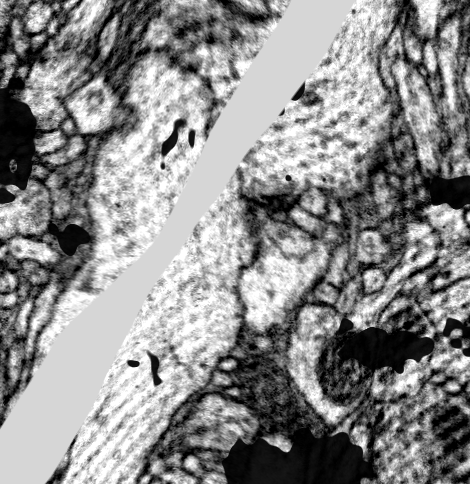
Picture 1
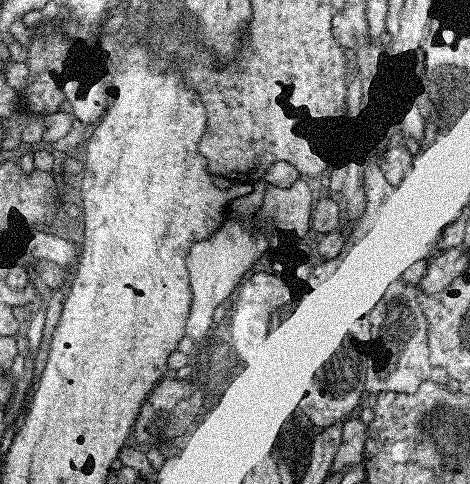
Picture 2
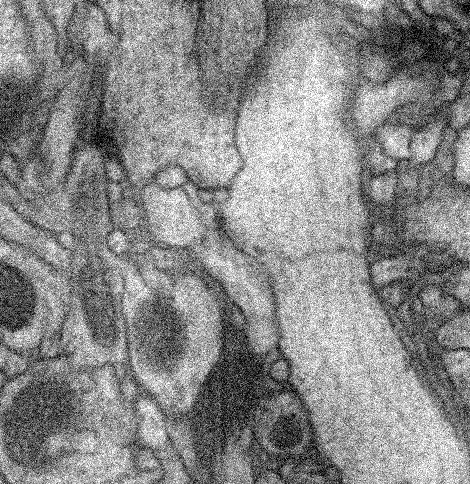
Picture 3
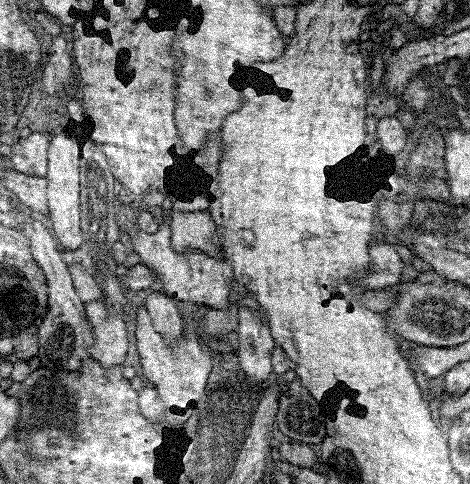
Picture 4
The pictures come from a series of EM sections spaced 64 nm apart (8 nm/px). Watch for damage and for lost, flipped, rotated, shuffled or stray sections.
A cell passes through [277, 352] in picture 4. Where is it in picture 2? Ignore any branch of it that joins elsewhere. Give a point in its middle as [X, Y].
[176, 361]

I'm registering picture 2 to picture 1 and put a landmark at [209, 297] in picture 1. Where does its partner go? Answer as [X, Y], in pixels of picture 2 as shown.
[164, 272]

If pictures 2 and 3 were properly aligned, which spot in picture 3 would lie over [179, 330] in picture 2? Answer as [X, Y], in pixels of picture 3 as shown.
[282, 340]

